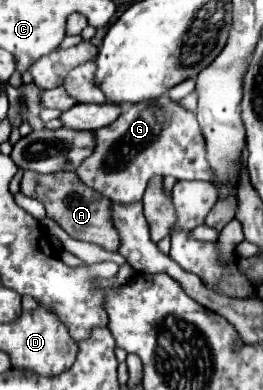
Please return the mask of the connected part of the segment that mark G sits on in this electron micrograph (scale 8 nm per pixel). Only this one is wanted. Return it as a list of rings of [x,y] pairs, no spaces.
[[[168,96],[126,106],[118,120],[94,132],[94,140],[96,148],[92,156],[76,168],[76,176],[88,188],[94,188],[116,204],[126,206],[142,200],[152,176],[174,176],[176,180],[210,180],[212,176],[196,116]]]

